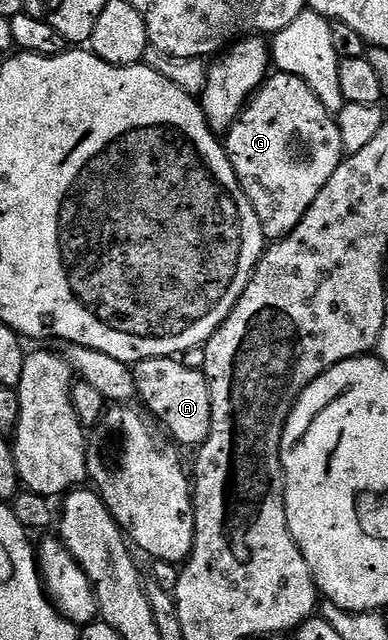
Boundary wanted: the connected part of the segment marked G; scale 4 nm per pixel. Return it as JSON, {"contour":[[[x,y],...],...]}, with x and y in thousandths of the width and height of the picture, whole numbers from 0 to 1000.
{"contour":[[[706,111],[652,145],[642,161],[577,208],[575,223],[616,291],[626,303],[637,303],[657,328],[657,341],[693,378],[727,375],[750,366],[750,359],[760,359],[760,353],[771,353],[802,316],[822,309],[822,297],[843,291],[843,278],[853,278],[876,259],[889,238],[861,177],[838,170],[776,122],[716,111]]]}

